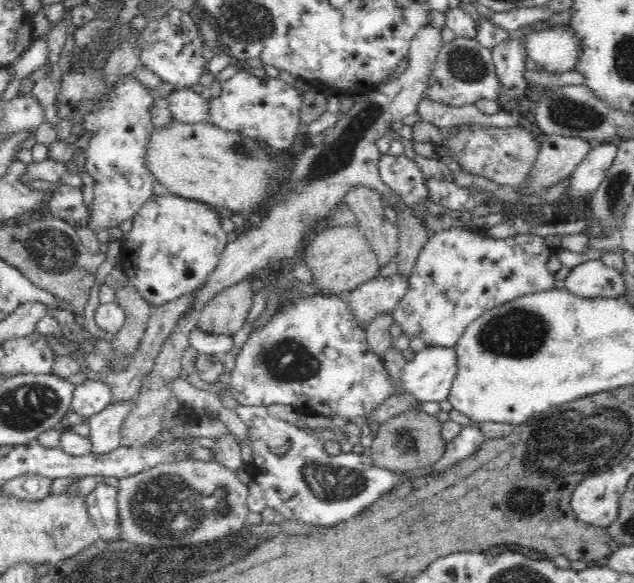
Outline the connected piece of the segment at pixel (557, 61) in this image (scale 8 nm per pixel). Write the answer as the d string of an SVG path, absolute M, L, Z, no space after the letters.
M537 23L537 25L539 29L526 38L522 38L530 60L542 65L542 72L565 73L576 70L578 60L580 60L581 42L576 38L575 32L569 25L564 27L548 27L545 29L540 29L541 23Z

